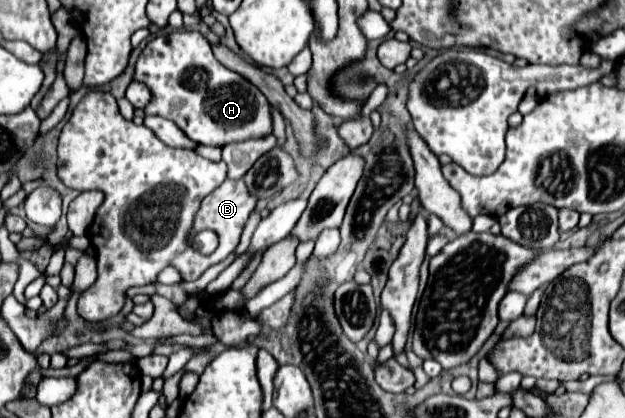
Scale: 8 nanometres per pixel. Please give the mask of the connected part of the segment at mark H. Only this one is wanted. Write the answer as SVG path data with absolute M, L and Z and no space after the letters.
M198 31L162 33L148 41L136 61L134 79L152 89L152 101L144 113L174 121L198 145L224 147L272 133L266 97L242 75L222 67L212 55L210 43Z

